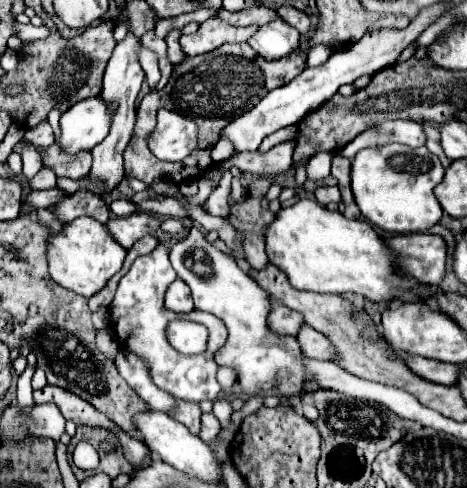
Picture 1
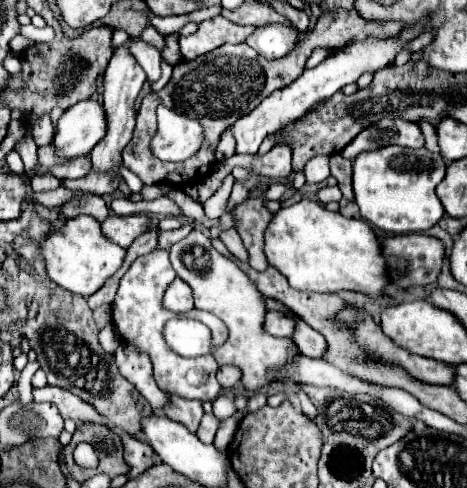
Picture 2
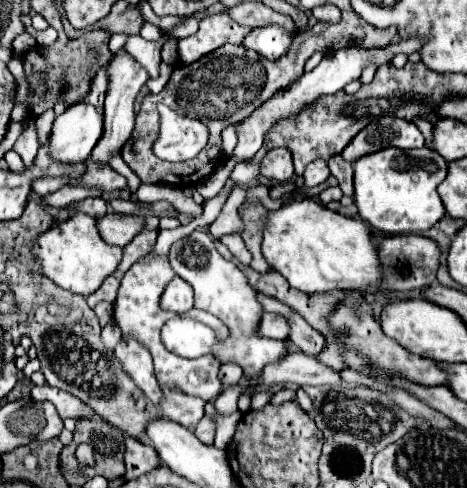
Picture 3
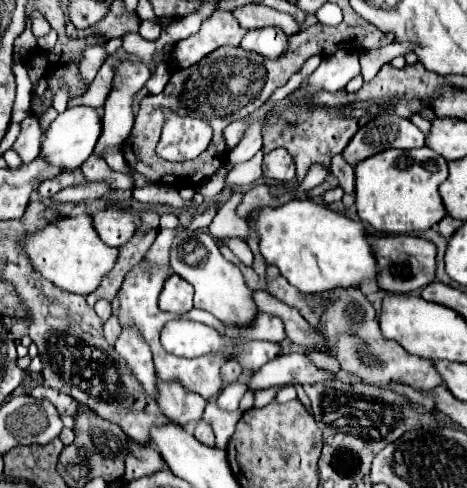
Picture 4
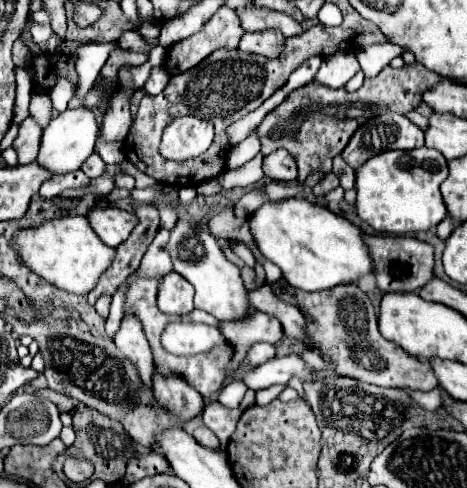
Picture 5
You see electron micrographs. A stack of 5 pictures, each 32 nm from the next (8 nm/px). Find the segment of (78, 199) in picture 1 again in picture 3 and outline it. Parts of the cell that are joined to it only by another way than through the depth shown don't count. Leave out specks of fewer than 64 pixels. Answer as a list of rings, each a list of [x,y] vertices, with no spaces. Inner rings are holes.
[[[86,198],[86,200],[82,200],[82,202],[72,204],[72,208],[78,208],[80,212],[84,212],[84,214],[88,214],[88,216],[94,216],[94,218],[108,212],[108,204],[106,204],[104,198]]]

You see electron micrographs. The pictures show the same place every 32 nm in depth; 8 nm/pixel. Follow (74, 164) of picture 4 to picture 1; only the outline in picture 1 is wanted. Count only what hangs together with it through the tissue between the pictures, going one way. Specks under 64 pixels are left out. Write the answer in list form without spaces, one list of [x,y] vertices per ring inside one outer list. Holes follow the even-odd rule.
[[[86,98],[76,102],[70,110],[66,110],[60,118],[60,136],[56,144],[66,154],[78,154],[84,150],[92,150],[110,128],[110,112],[102,98]]]

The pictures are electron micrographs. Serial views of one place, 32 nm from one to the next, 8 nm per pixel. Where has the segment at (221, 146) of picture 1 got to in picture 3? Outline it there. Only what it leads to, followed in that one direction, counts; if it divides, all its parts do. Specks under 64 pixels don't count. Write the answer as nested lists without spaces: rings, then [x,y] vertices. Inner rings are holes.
[[[230,124],[228,128],[224,128],[222,132],[222,156],[230,156],[232,150],[236,146],[236,124]]]

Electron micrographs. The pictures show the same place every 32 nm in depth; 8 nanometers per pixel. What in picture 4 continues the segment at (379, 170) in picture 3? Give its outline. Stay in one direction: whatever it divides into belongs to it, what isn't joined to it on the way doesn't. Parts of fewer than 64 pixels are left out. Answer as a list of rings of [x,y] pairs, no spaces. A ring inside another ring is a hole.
[[[428,146],[418,150],[384,150],[356,168],[356,208],[362,222],[386,234],[428,230],[446,216],[438,186],[448,176],[446,160]]]

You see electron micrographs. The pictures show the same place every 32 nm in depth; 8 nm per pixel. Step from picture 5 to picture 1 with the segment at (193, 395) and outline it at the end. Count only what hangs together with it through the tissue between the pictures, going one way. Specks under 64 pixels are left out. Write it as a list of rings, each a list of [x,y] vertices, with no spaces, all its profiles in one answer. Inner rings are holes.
[[[176,400],[176,408],[172,412],[168,412],[174,420],[182,422],[192,434],[198,436],[200,432],[200,416],[202,410],[198,406],[198,402],[186,402],[186,400]]]

